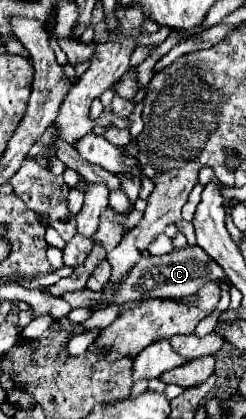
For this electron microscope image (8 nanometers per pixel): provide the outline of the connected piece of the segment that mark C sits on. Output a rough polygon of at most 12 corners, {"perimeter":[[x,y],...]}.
{"perimeter":[[198,245],[142,257],[116,303],[180,299],[226,279]]}

